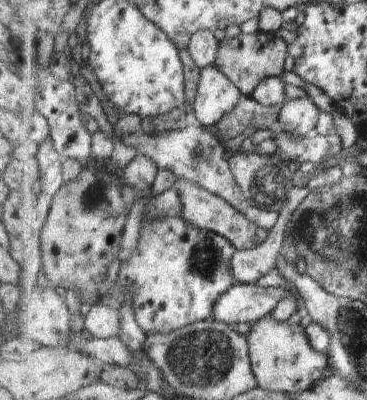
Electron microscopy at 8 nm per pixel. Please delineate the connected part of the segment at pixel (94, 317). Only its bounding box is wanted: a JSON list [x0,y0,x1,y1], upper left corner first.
[85,303,121,337]

